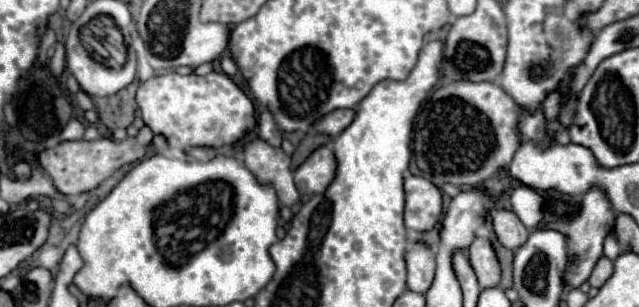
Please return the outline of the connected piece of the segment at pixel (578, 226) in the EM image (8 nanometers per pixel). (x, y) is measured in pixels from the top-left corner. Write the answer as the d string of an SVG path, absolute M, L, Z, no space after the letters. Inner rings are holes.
M592 188L590 192L586 192L582 200L580 216L576 216L572 222L566 222L566 224L558 222L558 230L564 230L568 238L568 264L566 264L564 280L570 288L580 288L590 278L594 264L604 256L602 244L608 232L612 230L612 226L614 226L614 208L606 200L604 192L598 188ZM570 256L574 256L574 260L570 260Z

